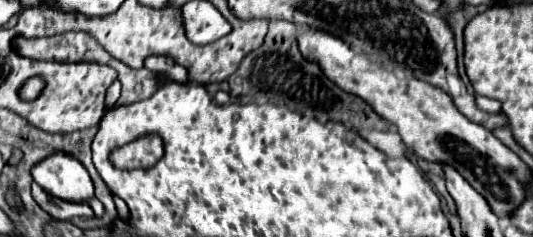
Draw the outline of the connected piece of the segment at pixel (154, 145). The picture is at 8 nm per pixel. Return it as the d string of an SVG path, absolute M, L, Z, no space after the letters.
M146 136L114 150L112 162L118 168L148 168L154 166L162 158L162 154L164 154L162 138Z

